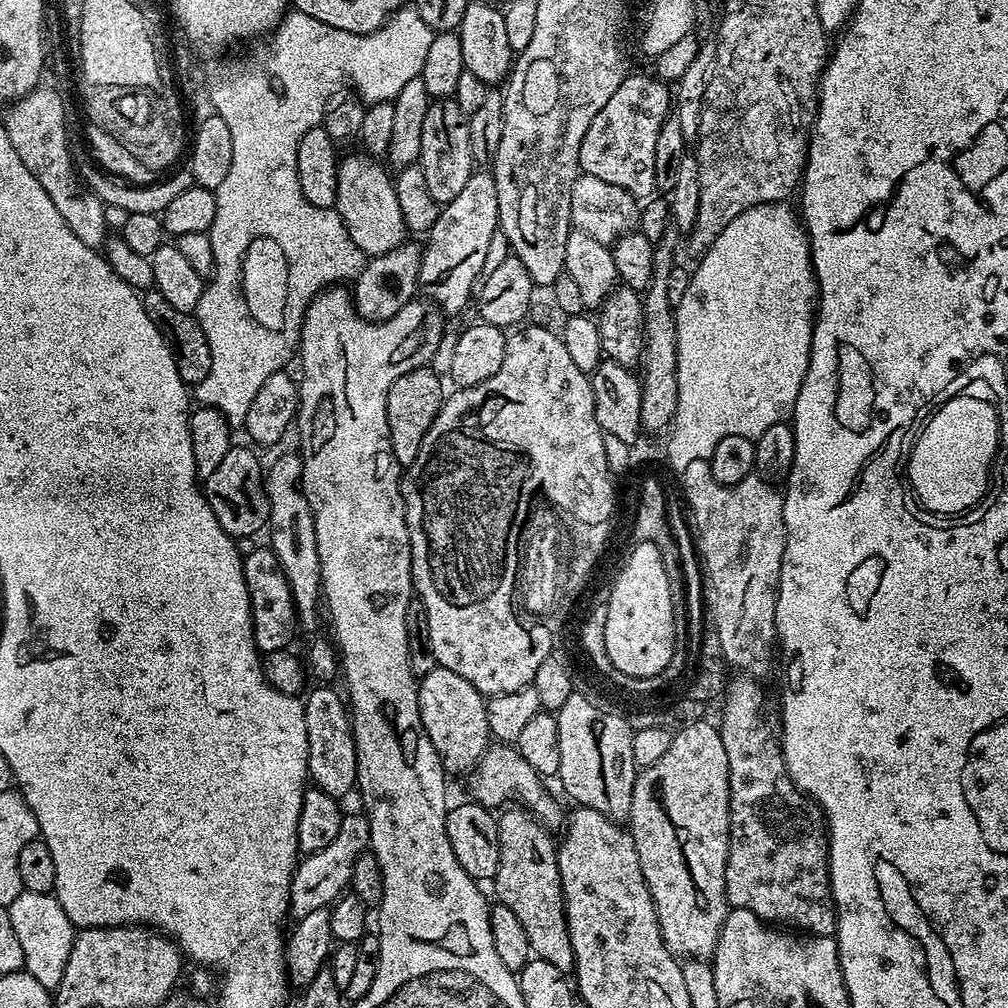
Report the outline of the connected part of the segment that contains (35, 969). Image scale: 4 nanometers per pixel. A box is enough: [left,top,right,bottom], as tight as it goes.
[7,891,76,991]

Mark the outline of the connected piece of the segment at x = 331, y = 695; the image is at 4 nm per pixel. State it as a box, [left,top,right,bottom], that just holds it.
[303,686,356,798]

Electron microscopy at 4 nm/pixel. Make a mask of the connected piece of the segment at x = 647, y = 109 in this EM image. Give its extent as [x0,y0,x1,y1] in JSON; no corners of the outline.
[580,74,674,202]

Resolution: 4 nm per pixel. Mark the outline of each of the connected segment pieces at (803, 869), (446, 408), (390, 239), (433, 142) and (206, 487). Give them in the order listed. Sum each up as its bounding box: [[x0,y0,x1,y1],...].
[[718,674,836,936],[400,324,616,698],[336,154,409,257],[418,99,474,206],[202,448,270,538]]

